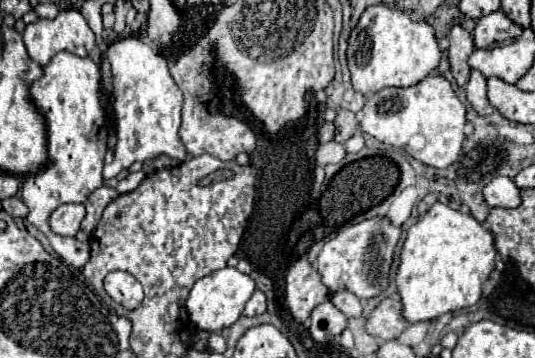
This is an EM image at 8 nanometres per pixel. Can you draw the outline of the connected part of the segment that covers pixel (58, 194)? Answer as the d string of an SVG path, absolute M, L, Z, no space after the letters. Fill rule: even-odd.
M59 52L55 58L51 58L51 62L45 66L45 74L31 86L29 90L31 100L35 102L35 106L41 110L41 114L47 120L47 144L49 144L49 158L51 158L51 166L43 168L35 174L29 174L29 178L23 184L21 190L21 200L27 204L29 208L29 216L27 220L39 228L49 242L59 254L59 258L75 268L83 268L85 262L90 258L89 243L80 242L75 237L63 237L51 232L49 228L49 216L51 212L67 202L85 202L87 196L103 186L103 158L107 152L107 128L105 128L105 110L101 106L101 74L99 74L99 66L89 58L89 56L77 56L71 52Z

